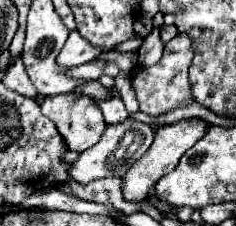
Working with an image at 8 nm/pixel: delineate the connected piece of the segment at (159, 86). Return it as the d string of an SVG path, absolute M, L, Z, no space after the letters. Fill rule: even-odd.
M179 33L175 39L171 39L165 45L163 57L157 65L153 67L135 67L133 73L133 89L137 93L137 101L139 101L139 109L147 115L163 115L169 109L177 107L183 101L193 101L191 95L191 87L187 81L187 69L191 65L193 59L193 49L191 49L191 39L183 33Z

